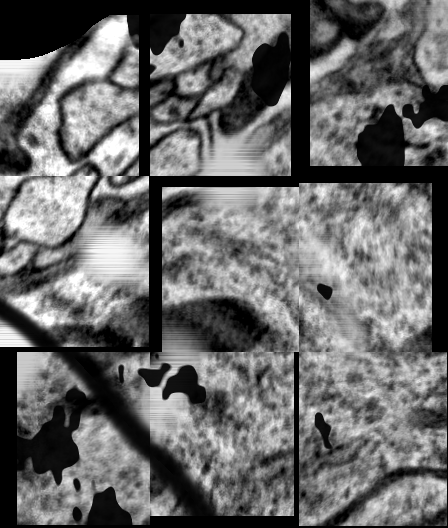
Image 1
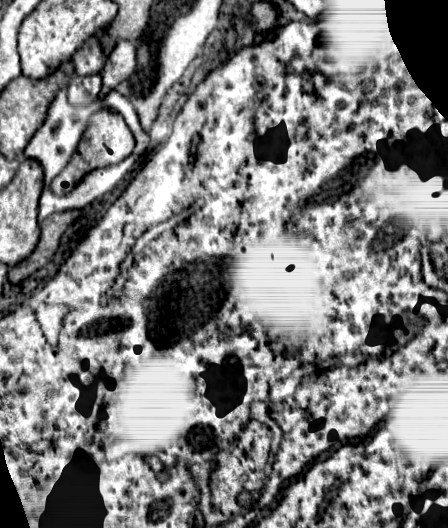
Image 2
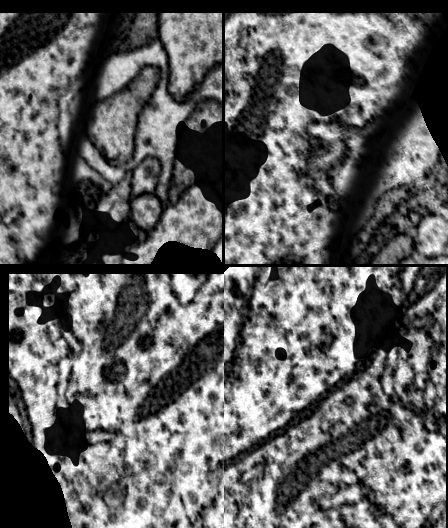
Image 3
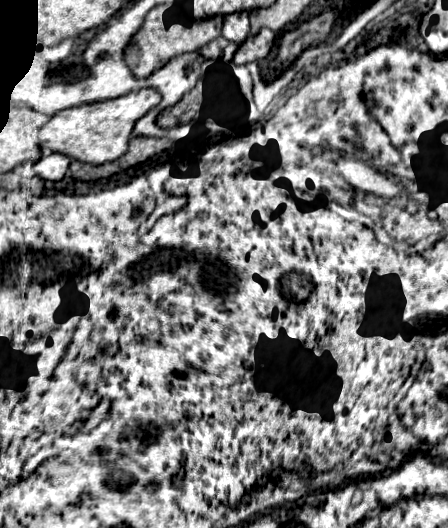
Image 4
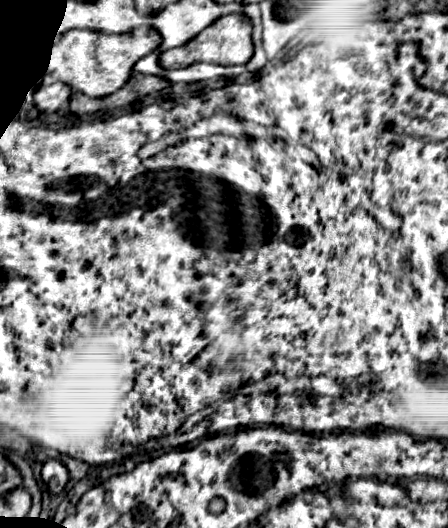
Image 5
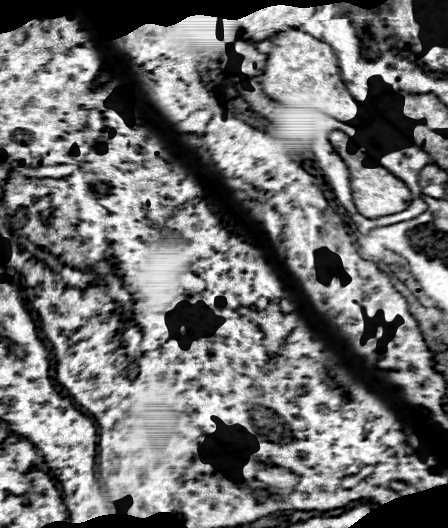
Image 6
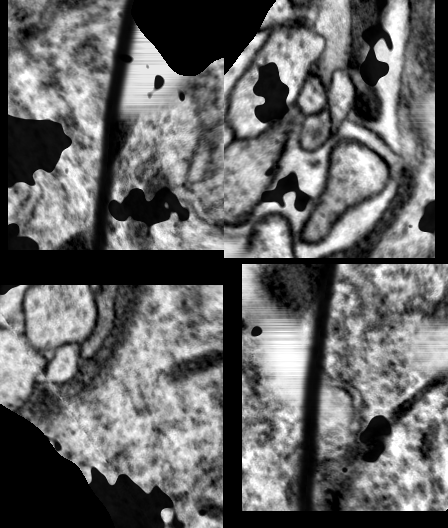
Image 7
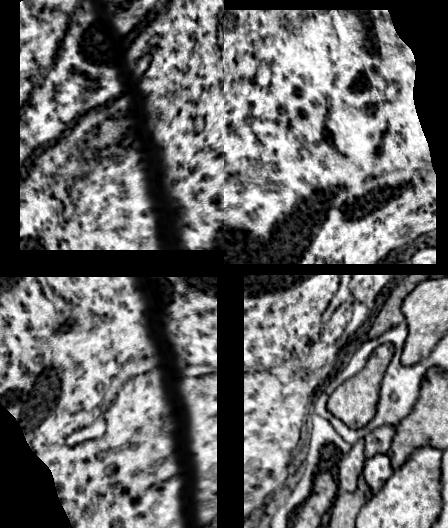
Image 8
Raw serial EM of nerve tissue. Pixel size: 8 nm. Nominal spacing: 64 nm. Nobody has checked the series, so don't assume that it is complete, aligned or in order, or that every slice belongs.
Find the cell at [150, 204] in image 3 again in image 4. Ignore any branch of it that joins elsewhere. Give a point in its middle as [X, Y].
[234, 29]

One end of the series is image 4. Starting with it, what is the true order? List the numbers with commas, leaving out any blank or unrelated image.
4, 8, 5, 1, 6, 2, 7, 3

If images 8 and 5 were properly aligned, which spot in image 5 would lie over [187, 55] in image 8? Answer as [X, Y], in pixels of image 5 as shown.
[163, 403]

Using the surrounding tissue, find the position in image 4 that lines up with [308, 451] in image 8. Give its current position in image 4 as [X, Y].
[285, 85]

